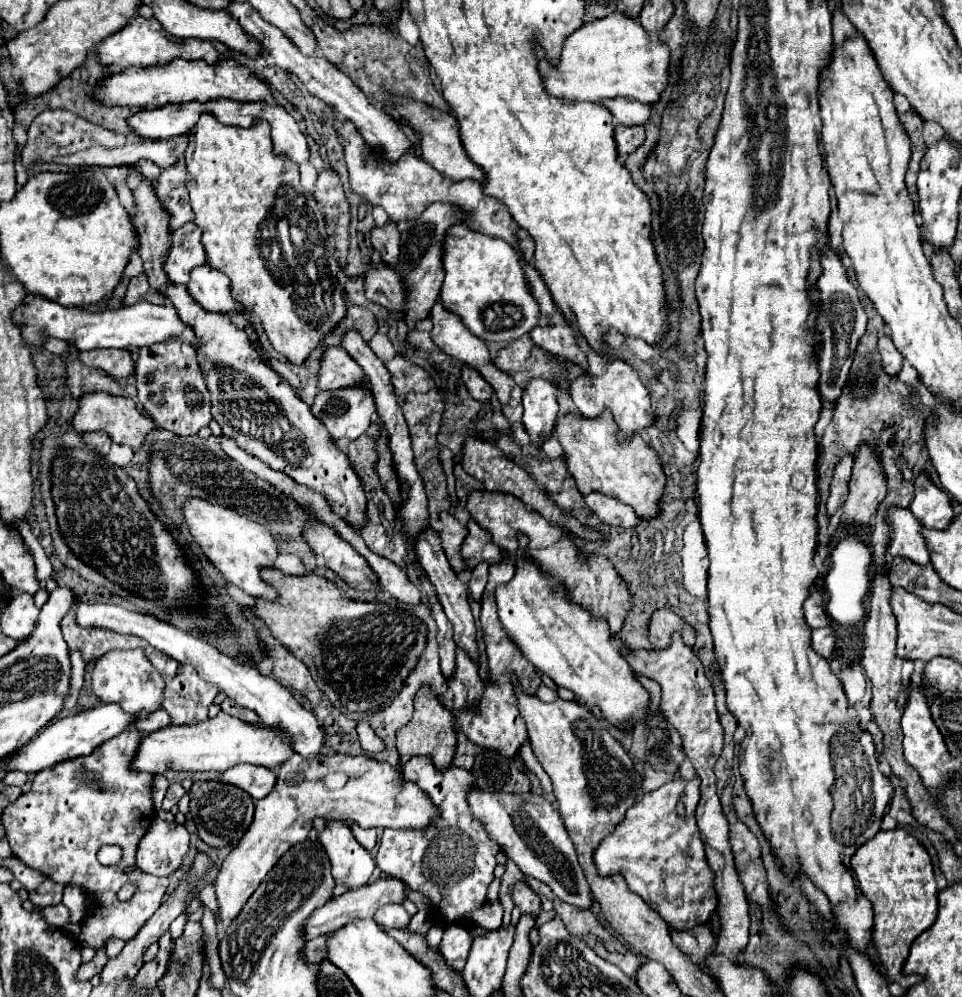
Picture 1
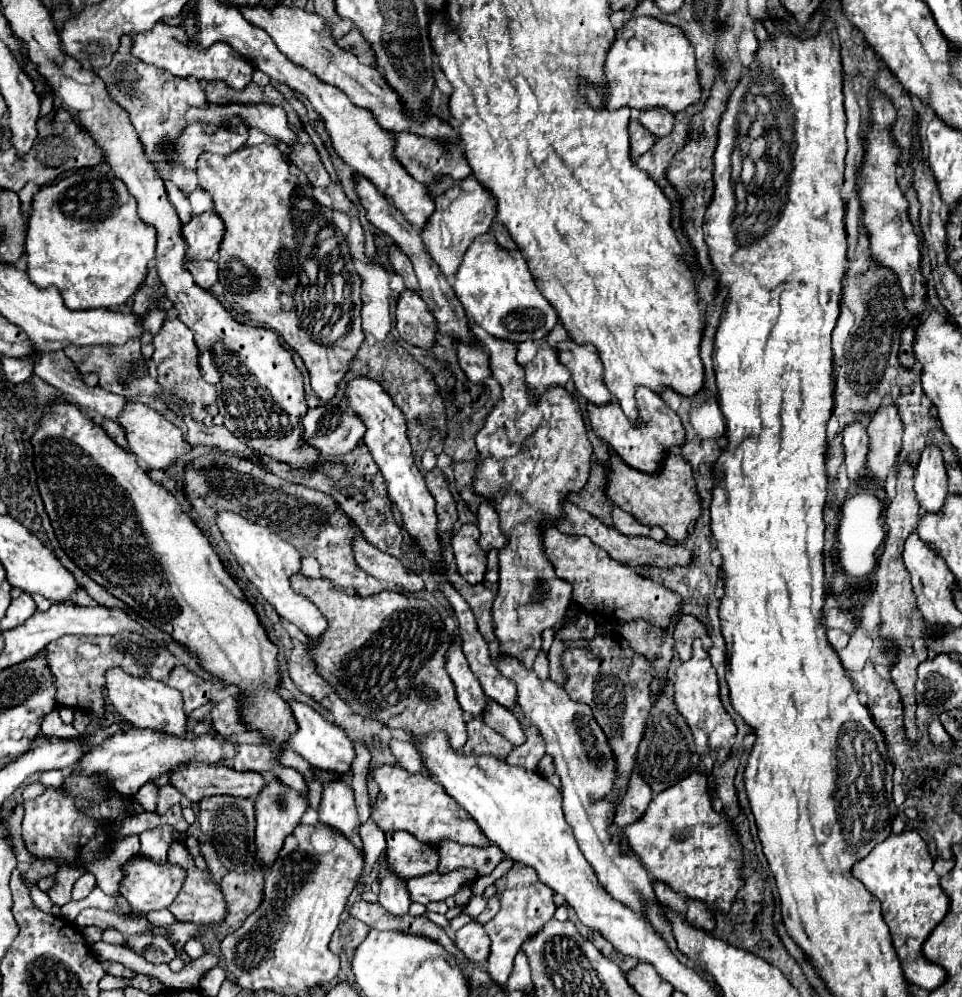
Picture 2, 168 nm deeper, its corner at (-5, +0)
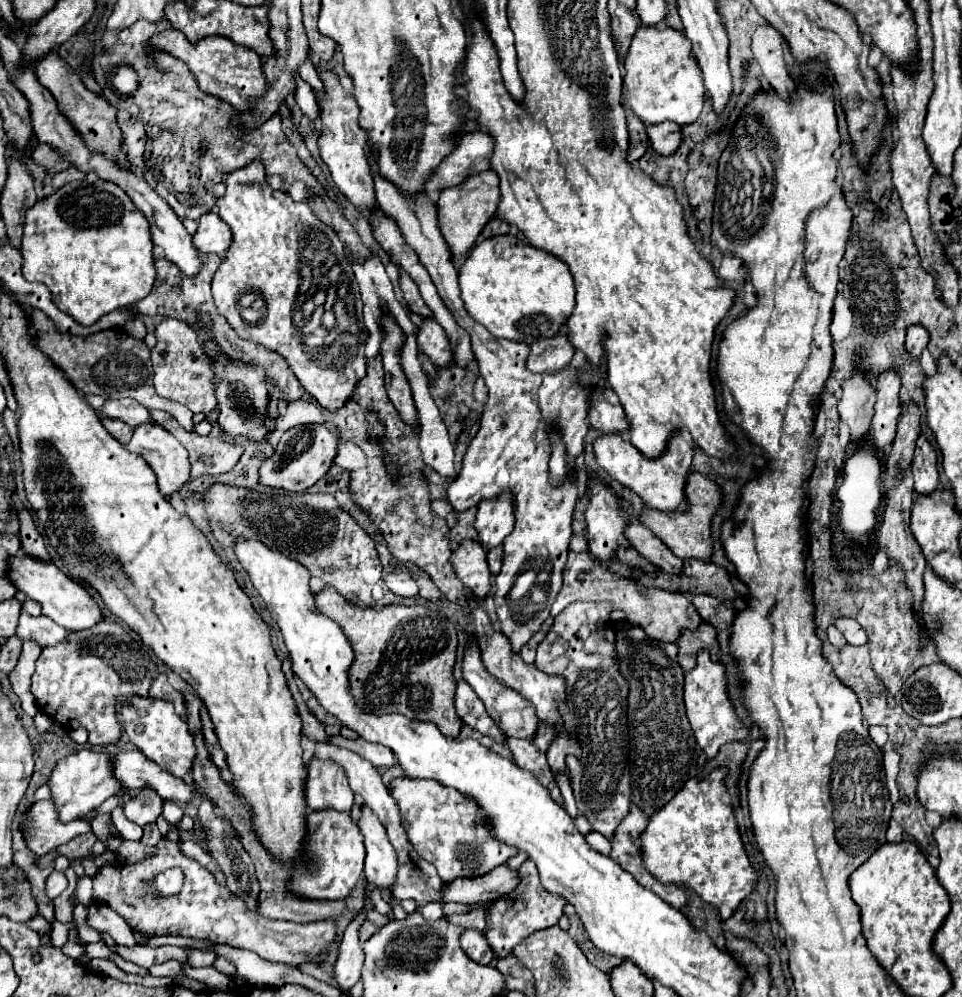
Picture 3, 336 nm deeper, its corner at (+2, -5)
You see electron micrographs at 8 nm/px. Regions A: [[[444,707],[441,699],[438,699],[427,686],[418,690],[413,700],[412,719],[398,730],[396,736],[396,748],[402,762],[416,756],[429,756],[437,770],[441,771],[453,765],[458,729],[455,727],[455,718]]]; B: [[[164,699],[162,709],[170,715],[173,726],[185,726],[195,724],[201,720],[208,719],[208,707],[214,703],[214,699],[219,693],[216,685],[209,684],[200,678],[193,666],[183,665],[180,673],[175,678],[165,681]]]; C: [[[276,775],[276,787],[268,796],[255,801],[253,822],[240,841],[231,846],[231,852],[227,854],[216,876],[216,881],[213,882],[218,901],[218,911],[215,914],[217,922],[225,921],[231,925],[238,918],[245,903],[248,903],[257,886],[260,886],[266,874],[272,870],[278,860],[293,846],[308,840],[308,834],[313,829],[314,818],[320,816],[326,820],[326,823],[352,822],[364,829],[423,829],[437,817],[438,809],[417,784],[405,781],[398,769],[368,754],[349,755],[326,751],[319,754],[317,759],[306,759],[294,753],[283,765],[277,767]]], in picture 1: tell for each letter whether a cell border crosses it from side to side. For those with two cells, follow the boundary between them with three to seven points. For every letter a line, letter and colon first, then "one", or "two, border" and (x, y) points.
A: one
B: one
C: one

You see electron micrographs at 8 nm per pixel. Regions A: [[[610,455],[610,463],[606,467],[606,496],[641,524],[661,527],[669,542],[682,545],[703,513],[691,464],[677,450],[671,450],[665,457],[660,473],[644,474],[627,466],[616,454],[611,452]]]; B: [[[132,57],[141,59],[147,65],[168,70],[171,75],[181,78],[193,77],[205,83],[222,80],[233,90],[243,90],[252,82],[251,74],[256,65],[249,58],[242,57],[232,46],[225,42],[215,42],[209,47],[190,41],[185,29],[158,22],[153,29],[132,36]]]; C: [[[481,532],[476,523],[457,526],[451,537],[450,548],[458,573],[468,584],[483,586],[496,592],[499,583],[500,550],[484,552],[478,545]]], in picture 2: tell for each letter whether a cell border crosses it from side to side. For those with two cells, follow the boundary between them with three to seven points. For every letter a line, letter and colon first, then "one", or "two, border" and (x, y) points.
A: one
B: one
C: two, border (488, 552), (486, 554), (487, 561), (483, 585)

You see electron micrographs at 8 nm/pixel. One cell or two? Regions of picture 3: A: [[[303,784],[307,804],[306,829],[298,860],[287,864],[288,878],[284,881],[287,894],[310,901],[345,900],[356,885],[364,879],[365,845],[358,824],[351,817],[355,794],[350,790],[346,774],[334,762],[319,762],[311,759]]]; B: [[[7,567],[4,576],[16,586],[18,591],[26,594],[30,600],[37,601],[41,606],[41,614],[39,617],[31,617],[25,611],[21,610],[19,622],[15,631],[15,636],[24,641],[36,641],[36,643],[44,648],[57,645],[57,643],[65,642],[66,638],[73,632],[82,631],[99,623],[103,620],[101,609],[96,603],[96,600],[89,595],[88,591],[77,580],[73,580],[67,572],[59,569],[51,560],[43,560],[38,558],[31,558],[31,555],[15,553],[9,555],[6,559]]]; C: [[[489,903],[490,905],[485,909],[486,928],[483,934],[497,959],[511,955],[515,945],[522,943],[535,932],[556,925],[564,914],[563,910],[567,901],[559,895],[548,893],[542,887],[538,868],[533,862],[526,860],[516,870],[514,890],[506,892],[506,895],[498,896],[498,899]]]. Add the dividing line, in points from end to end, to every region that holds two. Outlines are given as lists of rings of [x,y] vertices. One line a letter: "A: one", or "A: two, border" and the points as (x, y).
A: two, border (308, 809), (333, 809), (350, 814)
B: two, border (41, 614), (57, 623), (73, 631)
C: one

